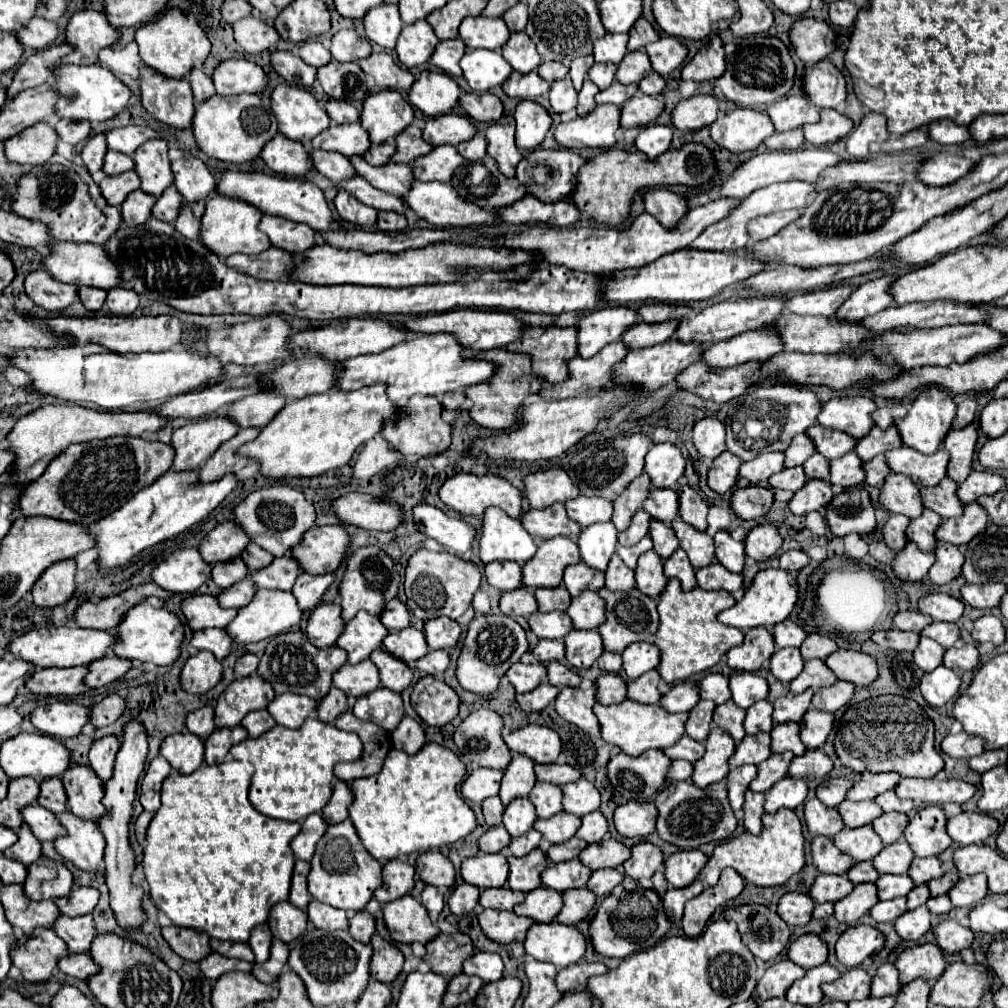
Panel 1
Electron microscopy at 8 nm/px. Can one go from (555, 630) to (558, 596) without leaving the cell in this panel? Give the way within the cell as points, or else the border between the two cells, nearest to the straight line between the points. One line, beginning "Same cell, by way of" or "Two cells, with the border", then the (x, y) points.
Two cells, with the border (538, 611), (542, 613), (565, 611)

